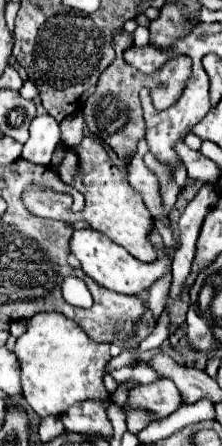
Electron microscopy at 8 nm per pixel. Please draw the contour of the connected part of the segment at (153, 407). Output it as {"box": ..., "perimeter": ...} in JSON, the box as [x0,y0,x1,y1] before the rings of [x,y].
{"box":[122,379,182,421],"perimeter":[[[160,379],[156,383],[138,385],[136,389],[132,389],[122,411],[128,413],[130,409],[142,409],[152,417],[152,421],[162,421],[172,415],[180,407],[180,403],[182,399],[174,383],[170,379]]]}

